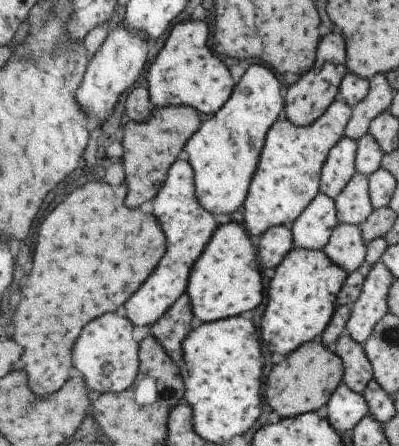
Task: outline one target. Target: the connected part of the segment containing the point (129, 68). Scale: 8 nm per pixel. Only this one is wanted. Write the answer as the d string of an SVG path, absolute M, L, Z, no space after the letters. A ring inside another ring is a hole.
M118 18L104 42L92 55L90 66L78 90L78 99L85 115L93 119L96 124L107 123L113 117L113 111L121 101L121 95L129 91L145 71L149 57L148 40L146 36L128 30Z

